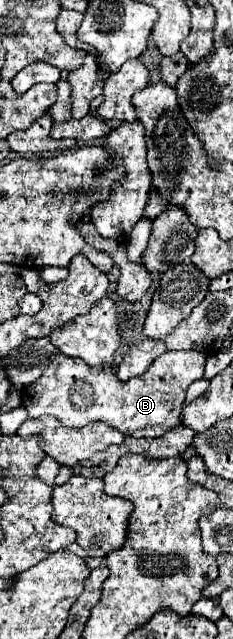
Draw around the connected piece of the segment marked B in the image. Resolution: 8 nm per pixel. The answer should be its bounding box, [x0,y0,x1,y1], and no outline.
[21,351,207,437]

